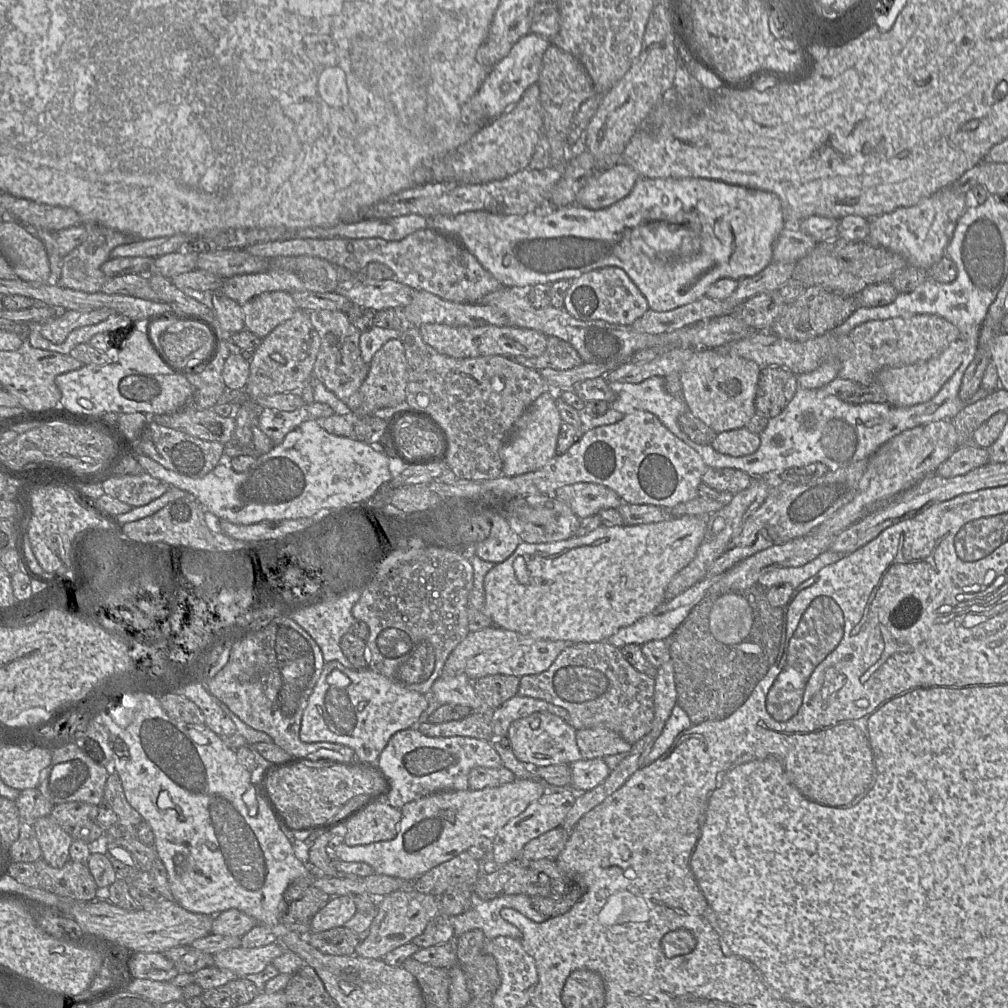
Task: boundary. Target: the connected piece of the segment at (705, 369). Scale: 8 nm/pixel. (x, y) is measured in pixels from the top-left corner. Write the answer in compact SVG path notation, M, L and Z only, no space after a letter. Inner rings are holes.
M695 348L694 354L680 371L682 397L688 410L711 429L719 432L744 428L755 414L755 397L761 367L754 361L720 352L715 348Z

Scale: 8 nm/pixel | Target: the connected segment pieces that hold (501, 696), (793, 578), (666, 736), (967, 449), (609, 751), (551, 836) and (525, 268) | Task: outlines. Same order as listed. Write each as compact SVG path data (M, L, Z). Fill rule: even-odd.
M491 675L473 681L476 695L489 707L489 711L499 708L517 695L521 677Z
M828 549L825 553L804 566L780 568L764 574L758 580L758 585L769 589L779 584L790 584L795 589L816 575L821 569L836 563L846 555L849 554L836 553Z
M676 704L672 709L671 715L666 721L660 736L647 755L645 765L660 758L670 748L676 736L682 731L689 729L691 725L695 724L692 724L686 712Z
M966 444L958 448L935 471L940 477L954 477L989 463L989 452L973 444Z
M594 727L576 731L576 742L583 759L604 758L609 755L629 753L632 745L615 732Z
M562 827L548 831L541 836L529 841L522 849L518 860L556 860L564 849L571 832Z
M639 178L632 191L623 199L602 209L588 209L576 203L566 207L554 207L544 214L497 215L486 211L465 212L455 216L437 215L429 219L429 229L440 232L460 242L503 287L528 289L536 284L552 284L555 281L573 280L583 273L607 266L623 269L635 283L654 311L669 311L691 303L706 295L708 287L722 278L740 280L753 276L773 262L774 243L787 225L781 202L772 192L706 178Z

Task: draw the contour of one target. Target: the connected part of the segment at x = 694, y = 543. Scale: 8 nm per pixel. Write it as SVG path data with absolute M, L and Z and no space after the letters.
M681 516L672 517L663 522L634 526L606 527L601 525L586 535L575 535L567 540L552 543L525 543L518 545L514 553L505 561L495 564L484 578L485 613L492 621L493 626L517 632L533 639L563 640L569 643L602 642L620 628L627 627L651 613L665 601L665 591L671 579L696 556L697 550L703 541L706 531L706 517Z

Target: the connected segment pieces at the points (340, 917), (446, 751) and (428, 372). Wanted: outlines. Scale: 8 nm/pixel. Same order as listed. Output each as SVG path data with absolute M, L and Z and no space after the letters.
M331 897L328 903L310 919L311 932L344 926L357 912L354 897Z
M416 729L395 733L376 762L392 781L392 791L386 802L397 809L432 793L468 790L468 775L473 768L503 766L493 741L462 736L428 737Z
M404 326L399 338L405 349L407 361L407 385L405 402L431 414L441 425L448 439L446 463L456 478L464 480L488 480L502 475L500 450L515 422L525 410L550 386L539 371L514 362L504 356L484 356L456 359L438 353L426 344L418 327Z

